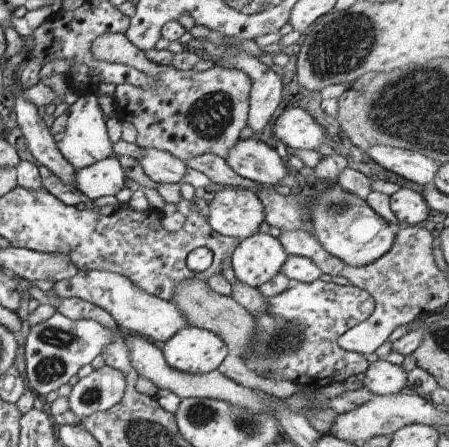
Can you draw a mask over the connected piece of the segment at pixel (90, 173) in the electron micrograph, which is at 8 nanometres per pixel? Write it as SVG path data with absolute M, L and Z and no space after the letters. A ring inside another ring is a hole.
M115 155L75 170L75 173L75 187L88 197L89 202L103 195L117 196L125 187L125 170Z

